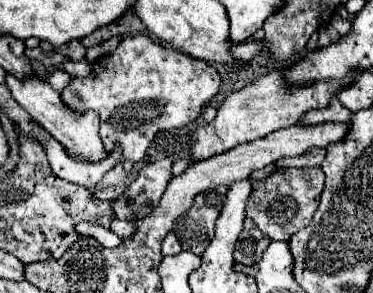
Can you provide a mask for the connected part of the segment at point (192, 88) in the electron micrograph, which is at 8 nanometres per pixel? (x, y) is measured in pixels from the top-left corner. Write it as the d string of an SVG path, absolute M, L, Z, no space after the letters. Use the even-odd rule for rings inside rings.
M129 35L121 39L121 43L111 55L101 57L97 63L93 63L93 73L89 77L75 77L73 83L65 87L61 97L73 111L99 113L101 139L105 139L105 147L109 147L109 153L113 151L115 143L119 143L123 147L123 161L131 159L135 163L143 159L157 131L185 127L193 123L201 115L203 107L217 95L219 87L221 87L221 77L213 65L193 59L177 49L171 49L165 43L151 41L151 37L147 35Z

